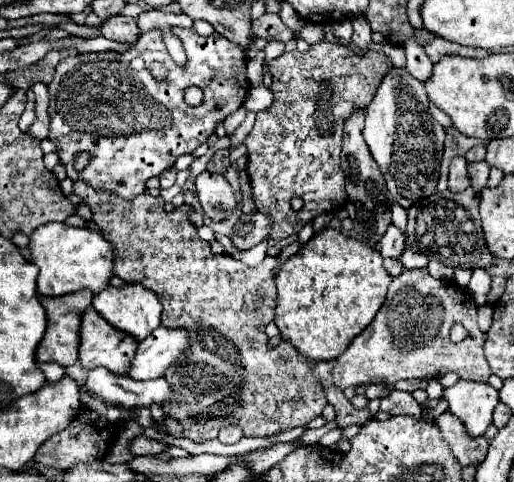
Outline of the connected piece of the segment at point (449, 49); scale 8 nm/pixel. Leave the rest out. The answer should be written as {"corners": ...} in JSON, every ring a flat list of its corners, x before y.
{"corners":[[436,37,430,45,424,47,424,51,428,53,428,57,432,59,432,63,436,63,442,55,462,55,462,57,476,57,476,59,482,59,486,55,490,55,488,49,476,49,476,47,464,47,460,43,452,43,452,41,446,41,446,39,440,39]]}

